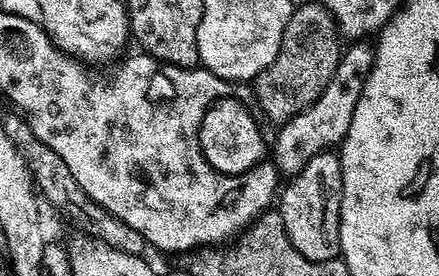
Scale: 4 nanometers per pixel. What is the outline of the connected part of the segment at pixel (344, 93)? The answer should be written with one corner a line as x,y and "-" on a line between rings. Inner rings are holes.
356,40
352,46
343,51
338,60
338,68
334,68
334,76
330,76
330,84
298,116
283,123
276,134
276,143
271,143
270,158
281,175
293,176
302,172
314,156
324,151
339,147
344,141
346,132
350,132
350,120
354,120
354,108
358,108
358,100
362,96
364,81
372,70
374,50
367,41
-
273,158
273,159
272,159

